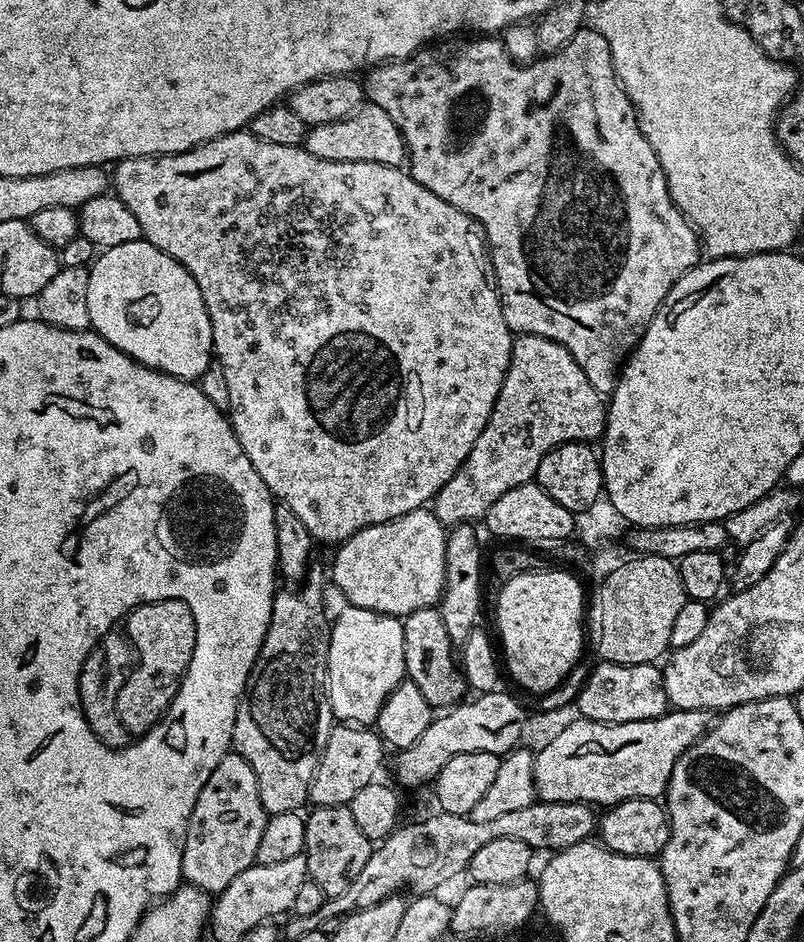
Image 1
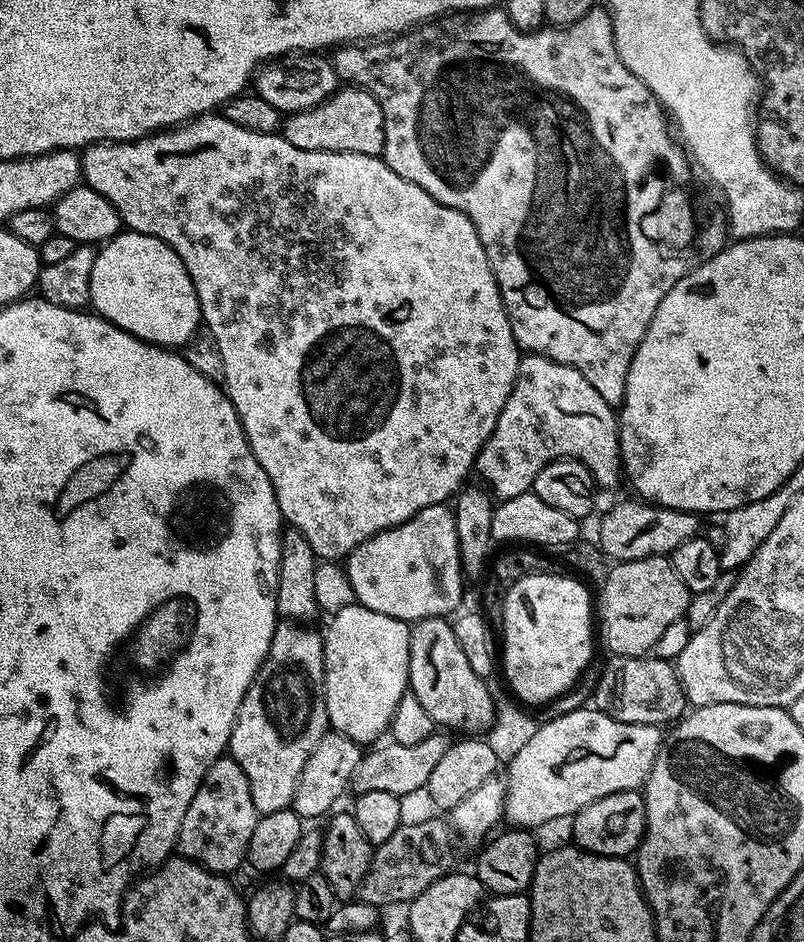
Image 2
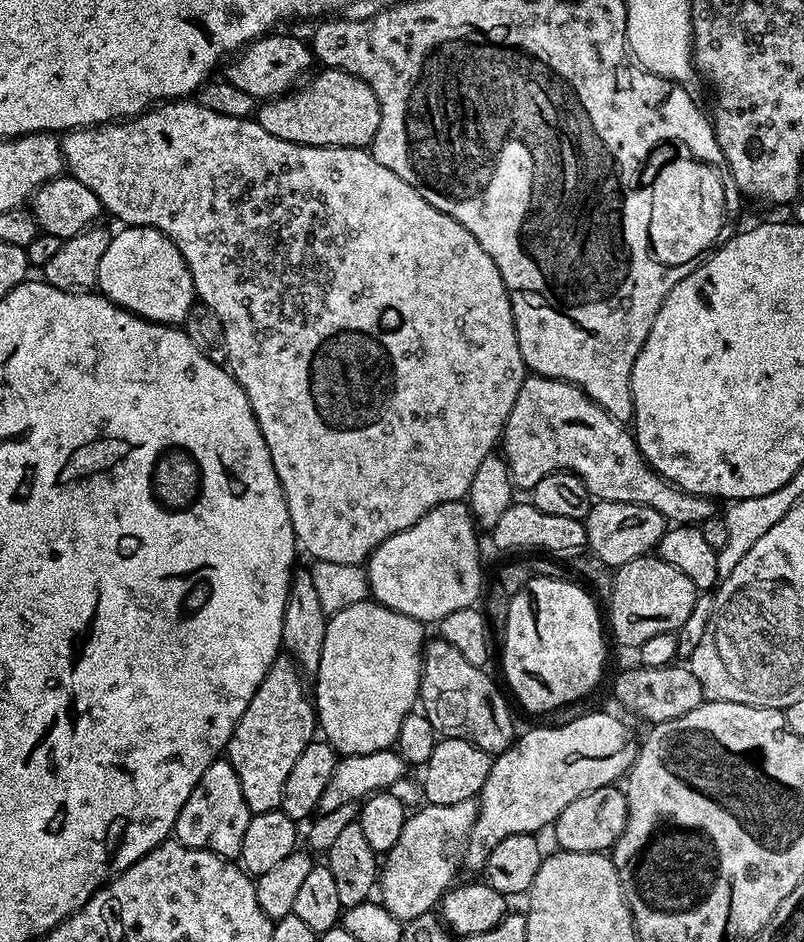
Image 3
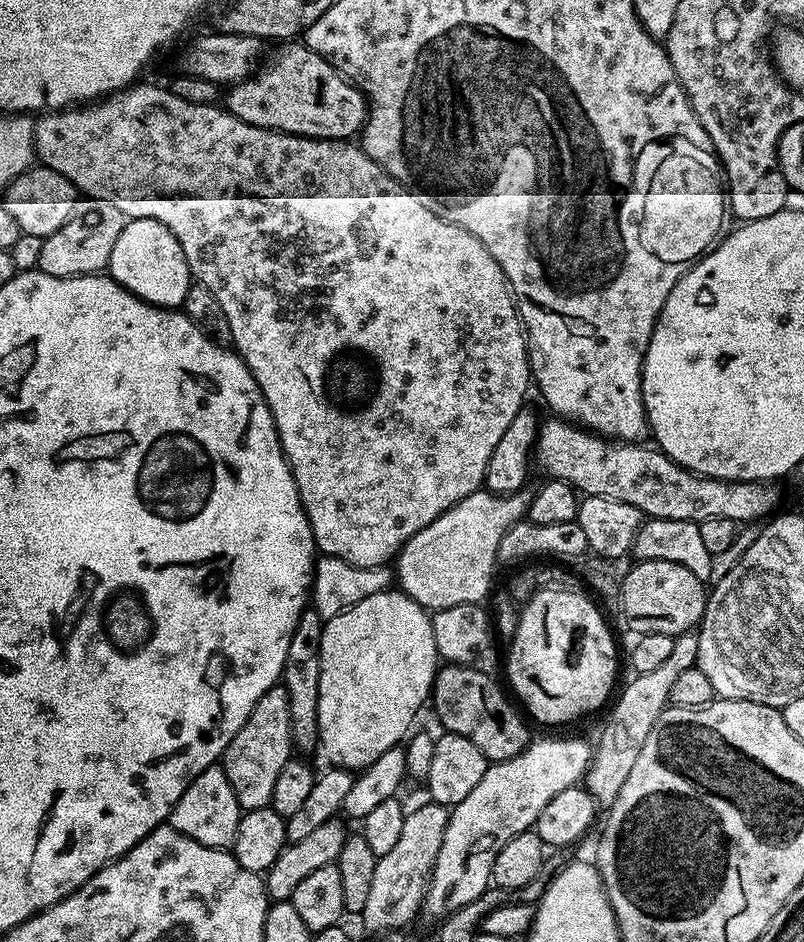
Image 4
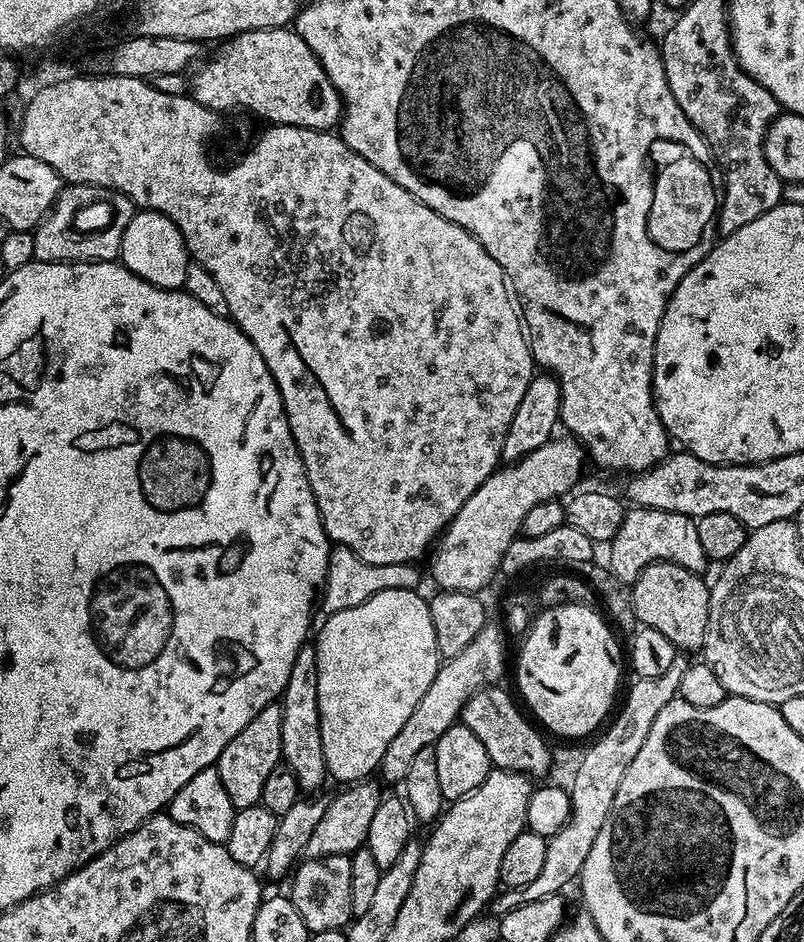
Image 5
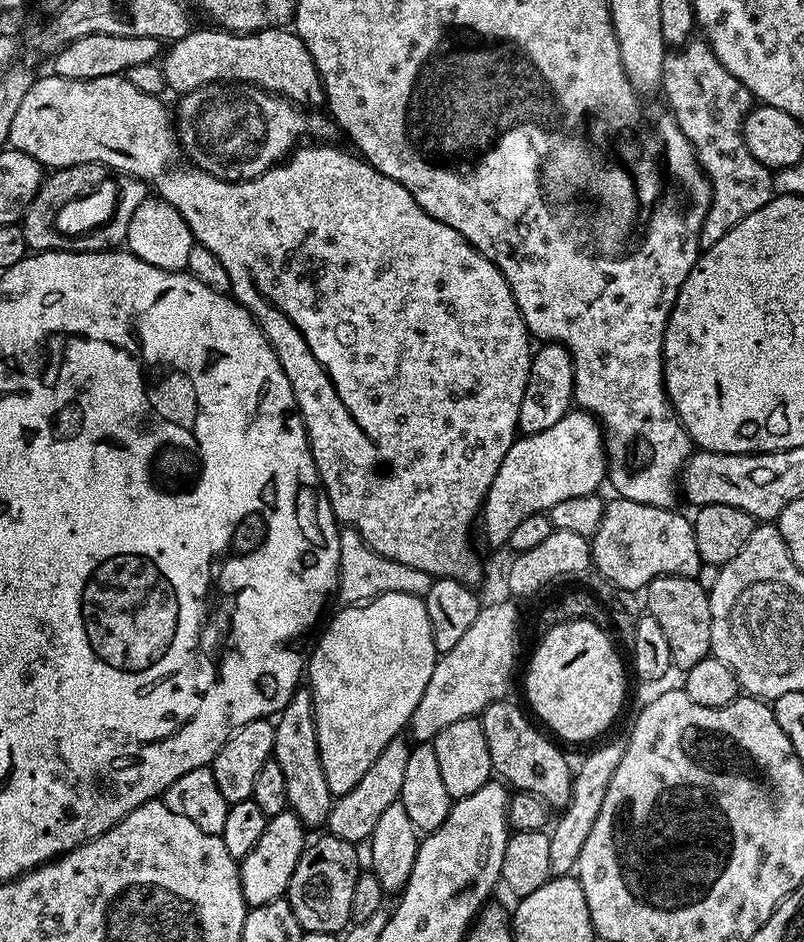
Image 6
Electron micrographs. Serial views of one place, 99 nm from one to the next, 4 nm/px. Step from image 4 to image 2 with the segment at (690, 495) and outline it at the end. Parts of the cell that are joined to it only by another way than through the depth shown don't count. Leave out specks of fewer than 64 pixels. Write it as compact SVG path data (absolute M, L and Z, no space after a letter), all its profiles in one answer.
M521 355L510 398L506 398L490 438L476 455L475 475L480 475L479 483L497 501L509 500L532 491L534 478L547 464L566 459L582 462L601 489L621 483L617 413L578 370L545 356Z

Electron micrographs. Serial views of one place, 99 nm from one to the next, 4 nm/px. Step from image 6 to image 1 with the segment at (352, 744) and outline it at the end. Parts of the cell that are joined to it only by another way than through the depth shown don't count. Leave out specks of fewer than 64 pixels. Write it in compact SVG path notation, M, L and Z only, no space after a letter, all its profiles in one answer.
M349 606L331 621L326 691L337 721L375 725L386 698L405 679L404 626L397 617Z

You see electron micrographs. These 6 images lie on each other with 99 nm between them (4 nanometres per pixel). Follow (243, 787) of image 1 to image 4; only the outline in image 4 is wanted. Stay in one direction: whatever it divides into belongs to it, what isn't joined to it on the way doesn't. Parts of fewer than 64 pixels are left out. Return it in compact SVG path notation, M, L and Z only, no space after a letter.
M213 766L202 770L190 786L178 798L174 810L169 814L167 823L174 830L186 834L186 838L194 838L194 842L202 842L207 848L231 849L234 838L238 834L238 822L242 809L238 798L234 798L234 786L230 786L230 778L226 778L223 767Z

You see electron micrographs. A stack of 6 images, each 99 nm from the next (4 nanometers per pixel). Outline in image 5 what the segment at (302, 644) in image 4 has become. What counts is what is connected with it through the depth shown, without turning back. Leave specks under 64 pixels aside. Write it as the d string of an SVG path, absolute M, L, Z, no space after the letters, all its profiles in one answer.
M304 643L298 650L298 658L294 658L294 666L290 666L290 678L286 678L280 713L282 714L282 750L280 755L283 763L288 764L290 770L294 770L294 778L298 778L301 793L315 793L312 791L322 787L324 780L329 779L326 754L322 754L322 730L318 714L318 654L315 643Z

